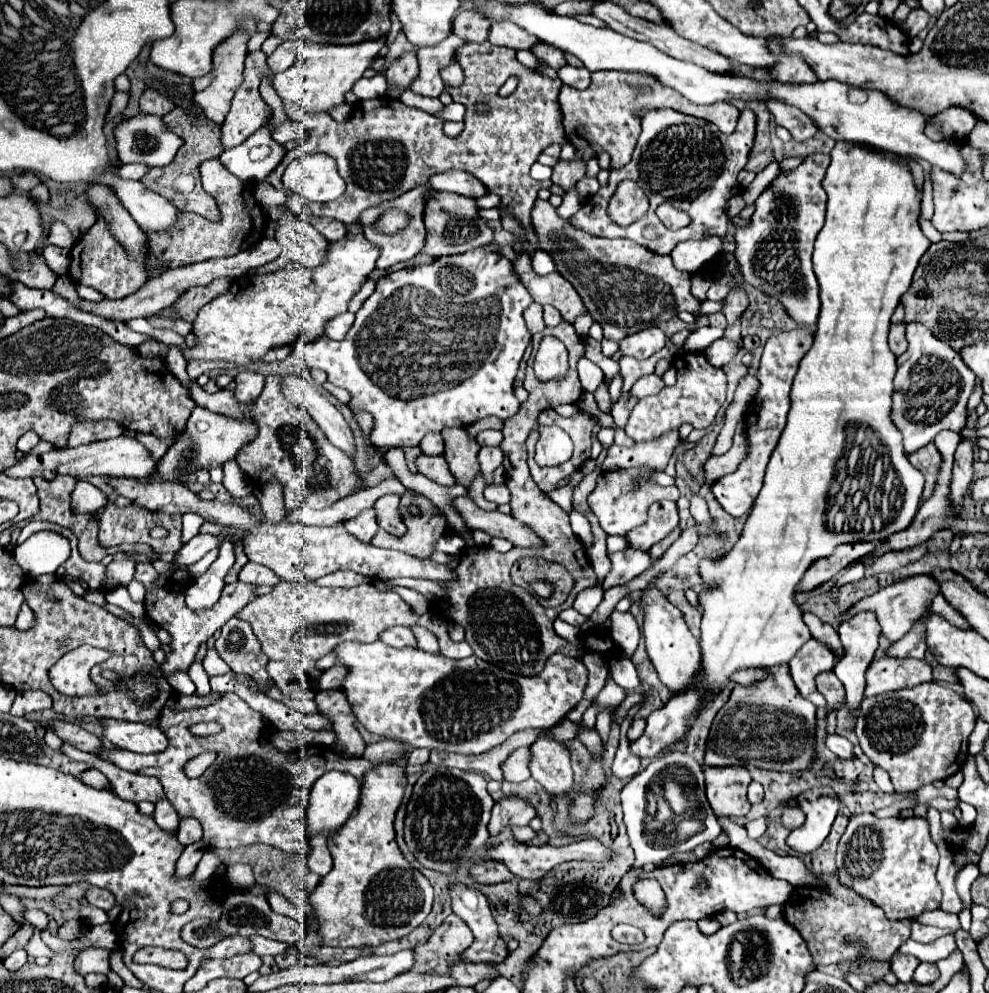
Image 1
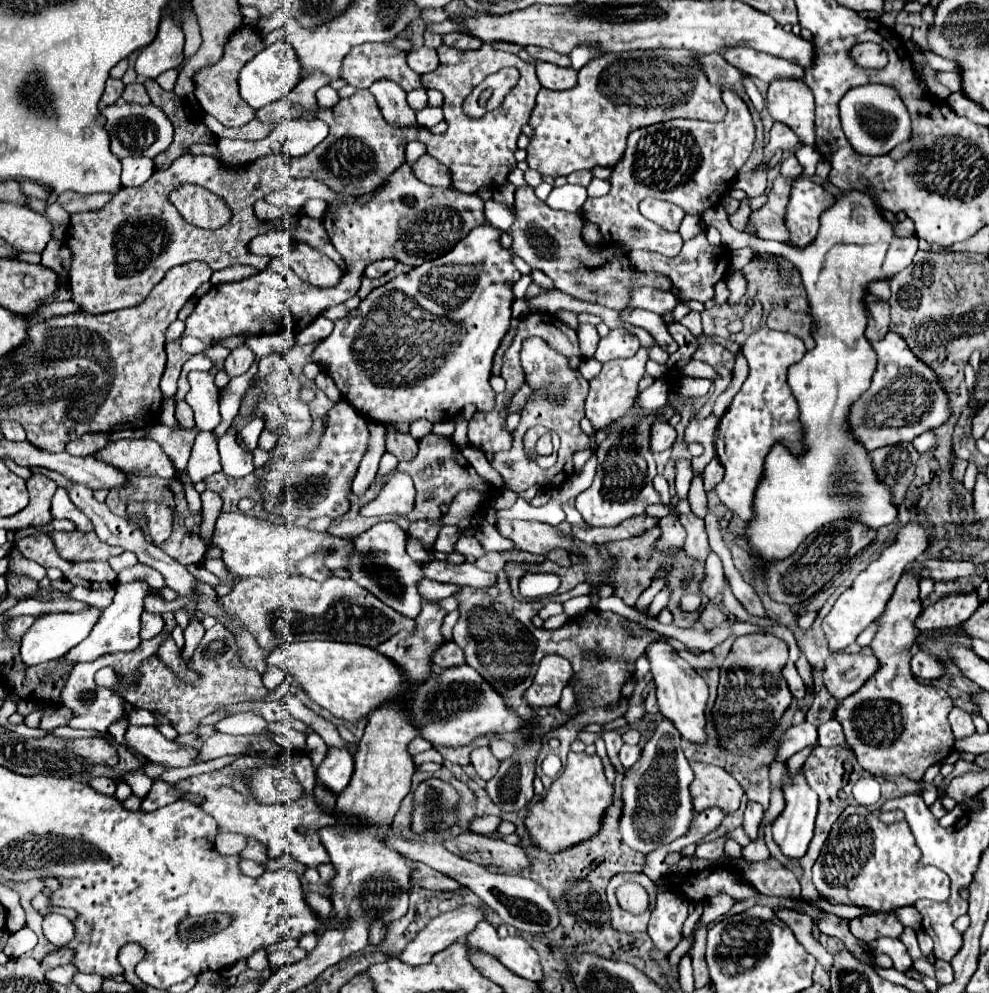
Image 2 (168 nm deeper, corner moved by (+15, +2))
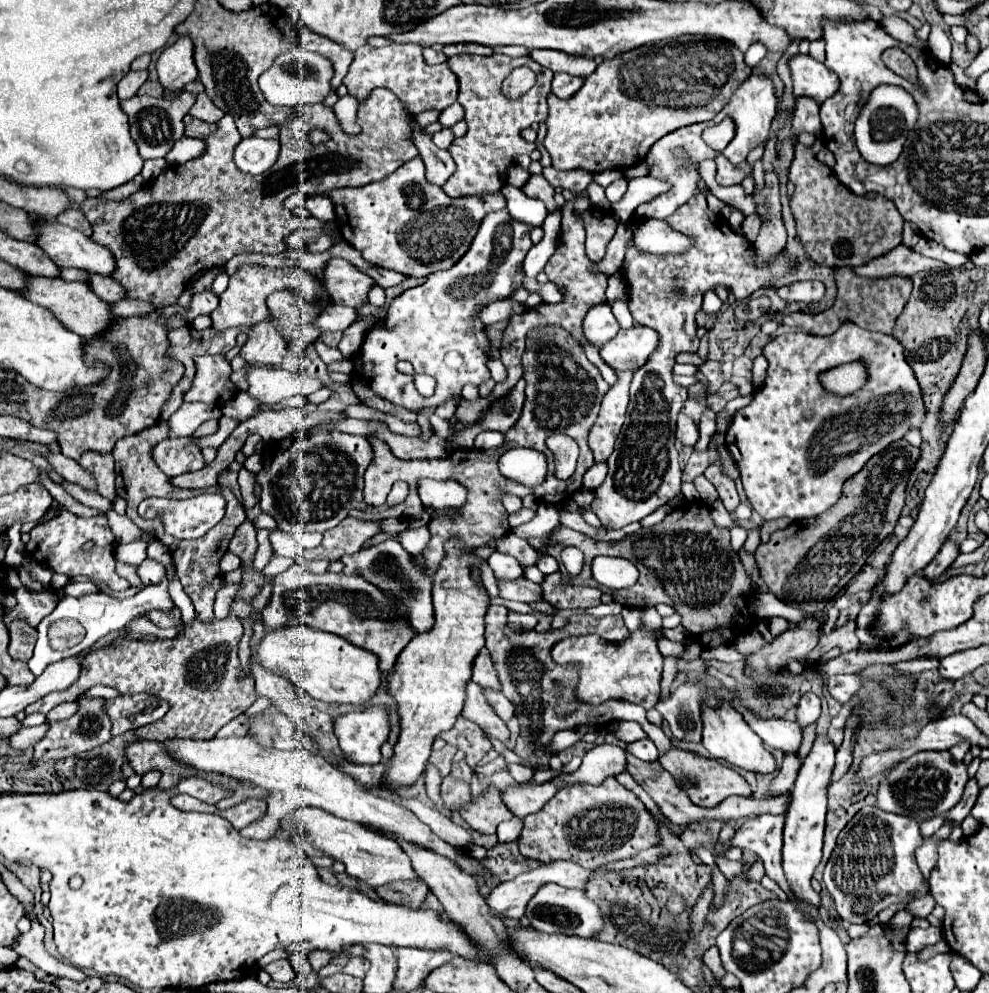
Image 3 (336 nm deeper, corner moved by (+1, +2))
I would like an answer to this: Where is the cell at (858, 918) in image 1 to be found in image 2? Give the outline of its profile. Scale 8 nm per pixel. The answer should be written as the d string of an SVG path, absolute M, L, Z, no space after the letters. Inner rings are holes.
M878 913L866 915L850 921L850 931L856 939L870 943L878 937L900 937L904 925L898 921L894 913Z

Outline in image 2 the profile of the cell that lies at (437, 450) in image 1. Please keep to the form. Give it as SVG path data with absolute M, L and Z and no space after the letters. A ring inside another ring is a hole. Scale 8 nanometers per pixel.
M418 419L418 421L414 421L414 423L410 425L410 433L412 433L416 439L428 435L430 429L432 429L432 423L430 423L428 419Z

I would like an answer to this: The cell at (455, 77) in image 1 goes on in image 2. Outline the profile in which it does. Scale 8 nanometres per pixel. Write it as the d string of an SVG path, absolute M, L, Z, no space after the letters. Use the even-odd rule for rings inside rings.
M420 47L420 49L410 51L410 53L408 53L408 65L410 65L410 69L414 69L414 71L420 73L420 75L434 71L434 69L438 67L436 49Z

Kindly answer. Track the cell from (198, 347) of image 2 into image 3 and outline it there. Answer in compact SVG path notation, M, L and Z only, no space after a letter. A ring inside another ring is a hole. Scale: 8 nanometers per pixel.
M246 365L246 379L248 379L248 395L258 401L258 407L264 411L288 397L294 395L310 395L322 389L320 379L312 379L304 373L290 373L284 369L268 369Z

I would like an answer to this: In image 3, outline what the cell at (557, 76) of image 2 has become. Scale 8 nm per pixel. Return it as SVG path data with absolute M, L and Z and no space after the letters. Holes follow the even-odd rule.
M554 73L552 93L558 95L560 99L568 99L568 97L572 97L582 85L584 85L584 77L576 77L576 75L568 75L568 73Z

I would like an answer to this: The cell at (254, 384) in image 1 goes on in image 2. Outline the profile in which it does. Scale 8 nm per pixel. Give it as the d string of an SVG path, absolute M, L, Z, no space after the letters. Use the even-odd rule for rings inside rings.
M242 343L240 347L236 347L236 349L230 351L230 355L226 357L226 363L224 363L226 367L224 367L224 369L226 369L226 373L228 373L230 377L244 375L244 373L252 367L254 361L256 361L254 351Z

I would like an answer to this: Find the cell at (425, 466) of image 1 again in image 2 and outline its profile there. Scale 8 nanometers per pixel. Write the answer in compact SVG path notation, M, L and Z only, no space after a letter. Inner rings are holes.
M386 427L388 429L388 451L396 455L400 461L410 461L416 457L416 445L418 441L410 433L402 433L396 427Z

